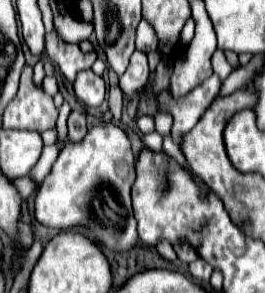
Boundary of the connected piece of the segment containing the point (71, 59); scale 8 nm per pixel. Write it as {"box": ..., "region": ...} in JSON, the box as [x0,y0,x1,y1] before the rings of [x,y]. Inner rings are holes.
{"box":[47,31,97,80],"region":[[[55,31],[47,34],[47,56],[67,80],[75,80],[75,74],[83,68],[91,68],[91,64],[97,58],[95,52],[83,54],[79,50],[79,44],[63,42]]]}

